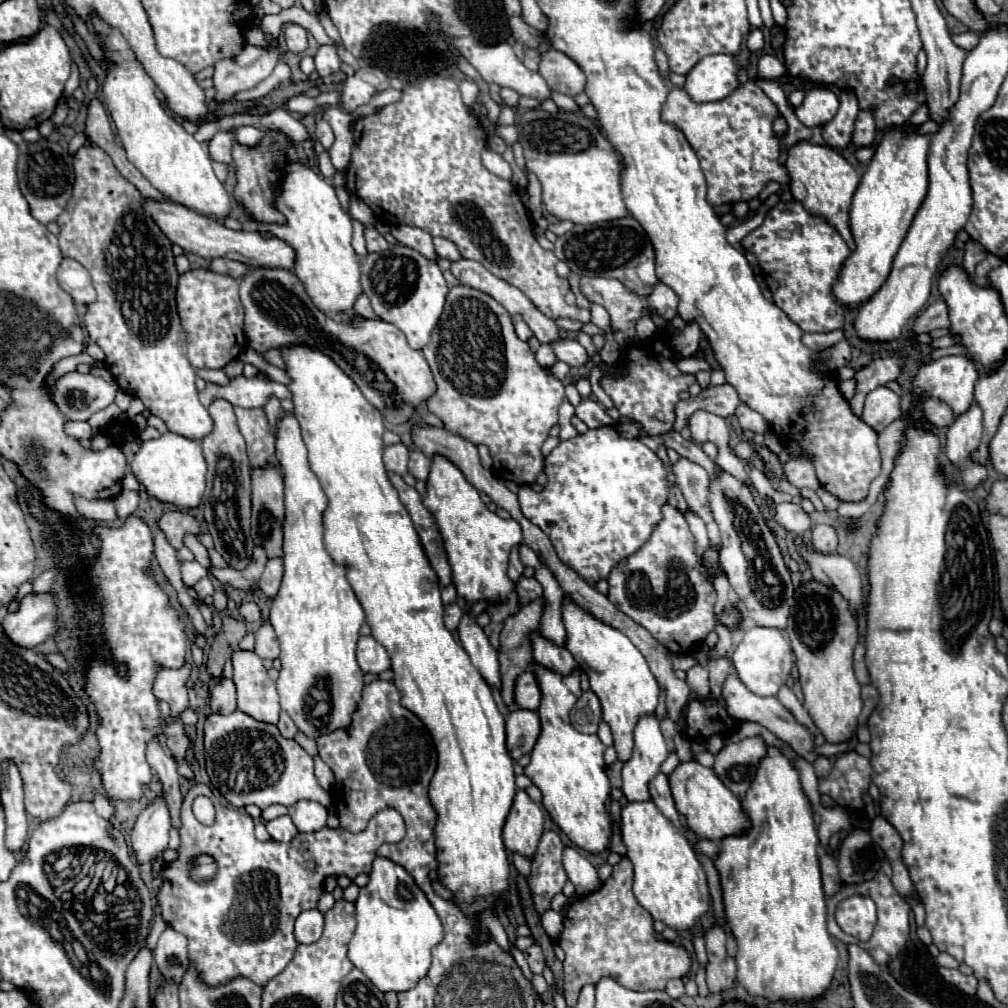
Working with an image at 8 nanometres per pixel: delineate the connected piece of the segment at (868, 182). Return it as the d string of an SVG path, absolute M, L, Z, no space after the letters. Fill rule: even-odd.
M901 128L887 132L875 150L875 156L863 174L849 212L849 226L855 250L843 262L837 280L831 286L837 304L855 308L867 302L887 280L893 258L927 194L927 154L931 136L903 134Z

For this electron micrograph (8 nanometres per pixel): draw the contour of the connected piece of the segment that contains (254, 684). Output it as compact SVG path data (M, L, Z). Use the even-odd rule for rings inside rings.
M233 650L233 682L237 686L237 708L261 722L279 720L279 698L275 682L267 676L263 660L251 650Z

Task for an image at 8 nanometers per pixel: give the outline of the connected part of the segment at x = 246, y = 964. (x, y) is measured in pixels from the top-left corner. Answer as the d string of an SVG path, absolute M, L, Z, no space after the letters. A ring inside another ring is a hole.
M193 782L187 796L183 798L181 806L181 846L177 848L177 860L161 866L159 876L161 876L161 886L157 892L157 904L161 908L161 918L165 920L167 926L173 930L185 934L189 938L189 958L197 964L197 970L201 978L209 986L217 986L221 982L229 982L229 978L235 976L245 976L261 986L265 986L269 980L273 980L277 974L281 974L287 964L293 960L295 950L297 950L297 940L293 936L293 924L295 918L309 908L317 908L317 902L323 894L323 882L333 876L347 876L355 878L357 874L369 874L375 850L387 840L401 840L405 836L405 822L401 814L393 808L385 808L377 812L367 828L359 834L353 834L345 828L329 828L323 826L317 832L301 832L293 842L283 844L283 842L259 842L253 834L253 820L245 812L237 812L233 808L225 808L209 790L209 786ZM205 794L213 800L217 808L217 820L213 826L203 826L197 822L197 818L191 812L193 798ZM207 852L219 862L219 880L211 884L211 888L203 888L189 880L187 876L187 862L195 856Z

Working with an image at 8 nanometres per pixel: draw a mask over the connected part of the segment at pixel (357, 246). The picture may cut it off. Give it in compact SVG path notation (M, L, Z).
M353 220L353 250L357 252L359 258L363 258L367 254L365 250L365 240L363 240L363 224Z

